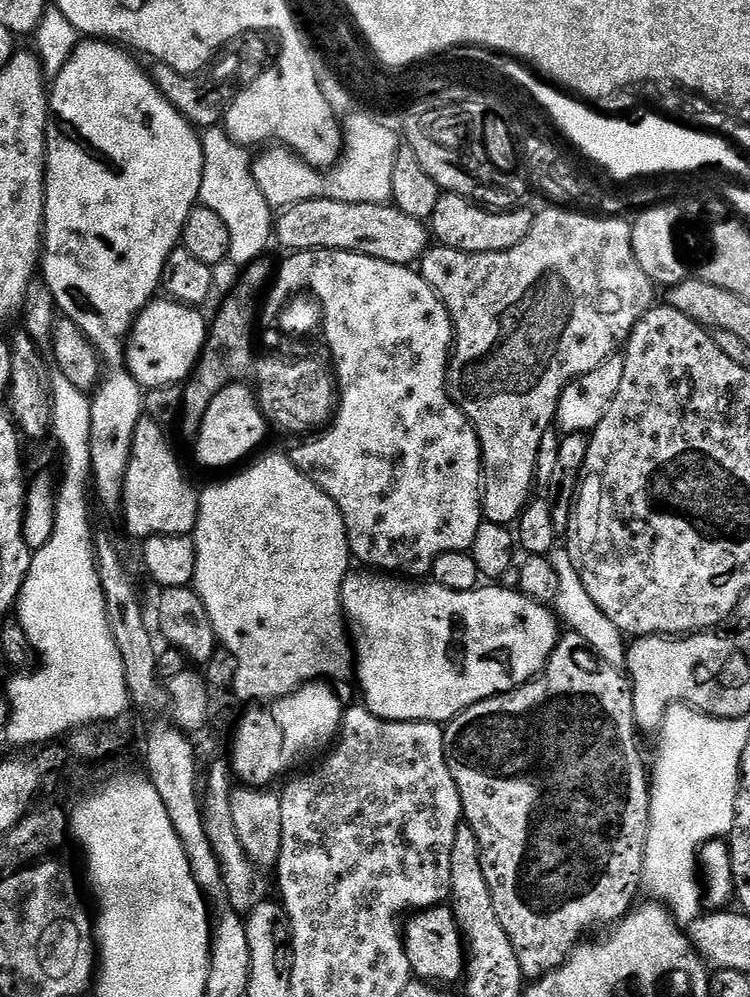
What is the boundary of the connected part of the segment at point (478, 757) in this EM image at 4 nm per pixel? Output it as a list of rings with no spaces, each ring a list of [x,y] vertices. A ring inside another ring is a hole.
[[[561,635],[547,667],[535,680],[523,684],[513,692],[486,698],[470,706],[449,720],[444,728],[446,762],[450,766],[450,774],[454,774],[454,782],[462,798],[464,820],[471,825],[478,838],[482,872],[486,874],[486,886],[490,886],[490,898],[494,898],[494,914],[498,914],[498,922],[502,922],[502,930],[506,930],[506,938],[510,938],[510,946],[514,946],[520,968],[528,978],[545,976],[563,966],[576,951],[576,945],[589,935],[587,932],[591,928],[603,929],[620,923],[637,903],[636,895],[642,892],[652,793],[650,772],[646,764],[644,768],[640,744],[636,741],[638,729],[634,718],[632,682],[619,667],[605,664],[589,648],[588,643],[578,635]]]

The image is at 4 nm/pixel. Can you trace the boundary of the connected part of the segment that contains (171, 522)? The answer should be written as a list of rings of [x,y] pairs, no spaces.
[[[142,418],[136,427],[132,457],[124,479],[123,511],[128,511],[128,532],[132,536],[187,536],[195,533],[200,517],[200,495],[188,481],[163,427],[151,418]]]

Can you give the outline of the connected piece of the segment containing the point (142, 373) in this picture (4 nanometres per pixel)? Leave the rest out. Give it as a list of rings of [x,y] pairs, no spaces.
[[[167,298],[153,299],[140,312],[140,316],[133,324],[126,341],[126,367],[132,373],[132,377],[145,389],[155,390],[165,388],[167,384],[180,384],[191,377],[197,360],[200,359],[200,351],[208,337],[209,321],[205,320],[201,309],[190,304],[179,304],[177,300]]]

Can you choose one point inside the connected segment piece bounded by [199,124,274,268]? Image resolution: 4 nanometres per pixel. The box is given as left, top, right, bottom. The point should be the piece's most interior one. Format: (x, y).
(229, 188)

